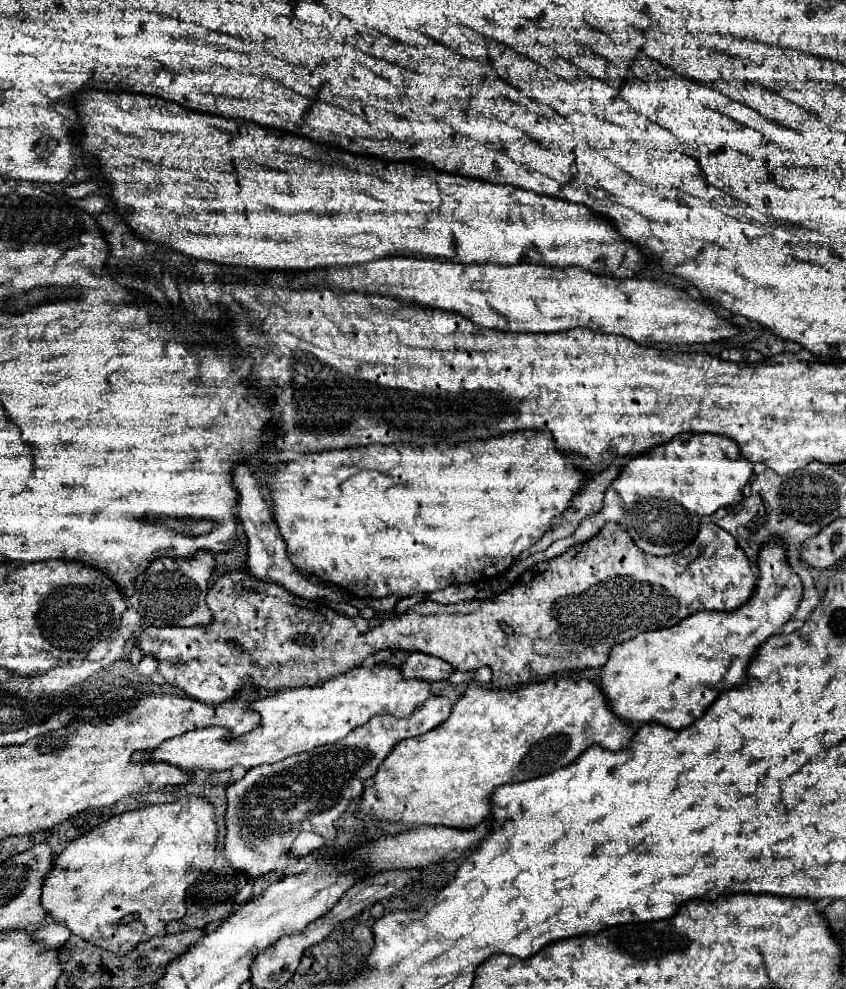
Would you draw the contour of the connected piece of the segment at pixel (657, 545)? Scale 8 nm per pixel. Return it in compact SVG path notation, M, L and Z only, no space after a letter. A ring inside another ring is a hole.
M680 433L678 437L672 437L668 445L656 445L654 449L630 459L620 475L608 485L604 505L598 513L582 519L580 527L570 537L554 541L546 551L518 559L506 575L498 579L498 583L508 585L528 567L558 557L572 545L592 539L610 521L622 525L632 539L640 539L638 547L642 545L640 549L650 555L678 553L698 535L700 517L694 515L710 515L720 507L738 503L742 499L742 487L750 477L752 463L740 455L738 445L732 439L708 433Z

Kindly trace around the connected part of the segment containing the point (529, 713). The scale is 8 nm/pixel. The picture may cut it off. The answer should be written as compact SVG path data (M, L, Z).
M550 677L548 681L528 683L516 691L484 689L472 683L440 727L396 745L382 761L376 775L366 779L358 811L372 819L400 823L406 829L414 825L476 827L490 815L490 793L494 793L496 787L548 775L552 769L570 765L596 743L610 751L628 749L634 733L636 729L630 723L612 713L602 687L586 677Z

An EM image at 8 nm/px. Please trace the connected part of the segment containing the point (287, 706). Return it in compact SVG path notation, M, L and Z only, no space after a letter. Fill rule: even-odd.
M376 665L372 669L354 667L348 673L342 673L322 685L284 689L262 697L262 701L254 701L252 709L260 713L262 723L258 729L246 733L244 737L224 739L226 729L222 727L194 729L164 741L158 749L154 749L152 759L178 765L186 771L226 771L234 765L244 765L250 769L262 763L278 763L290 755L310 751L326 743L336 743L344 739L352 729L366 725L376 715L410 717L410 713L414 713L414 709L430 697L432 683L406 679L394 665Z

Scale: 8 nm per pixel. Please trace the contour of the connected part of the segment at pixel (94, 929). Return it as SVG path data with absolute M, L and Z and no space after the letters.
M188 795L184 801L148 805L114 815L110 821L70 841L58 855L54 869L42 885L42 907L74 935L116 955L126 955L150 937L164 937L166 925L184 917L188 887L214 865L216 827L214 805L200 795Z

